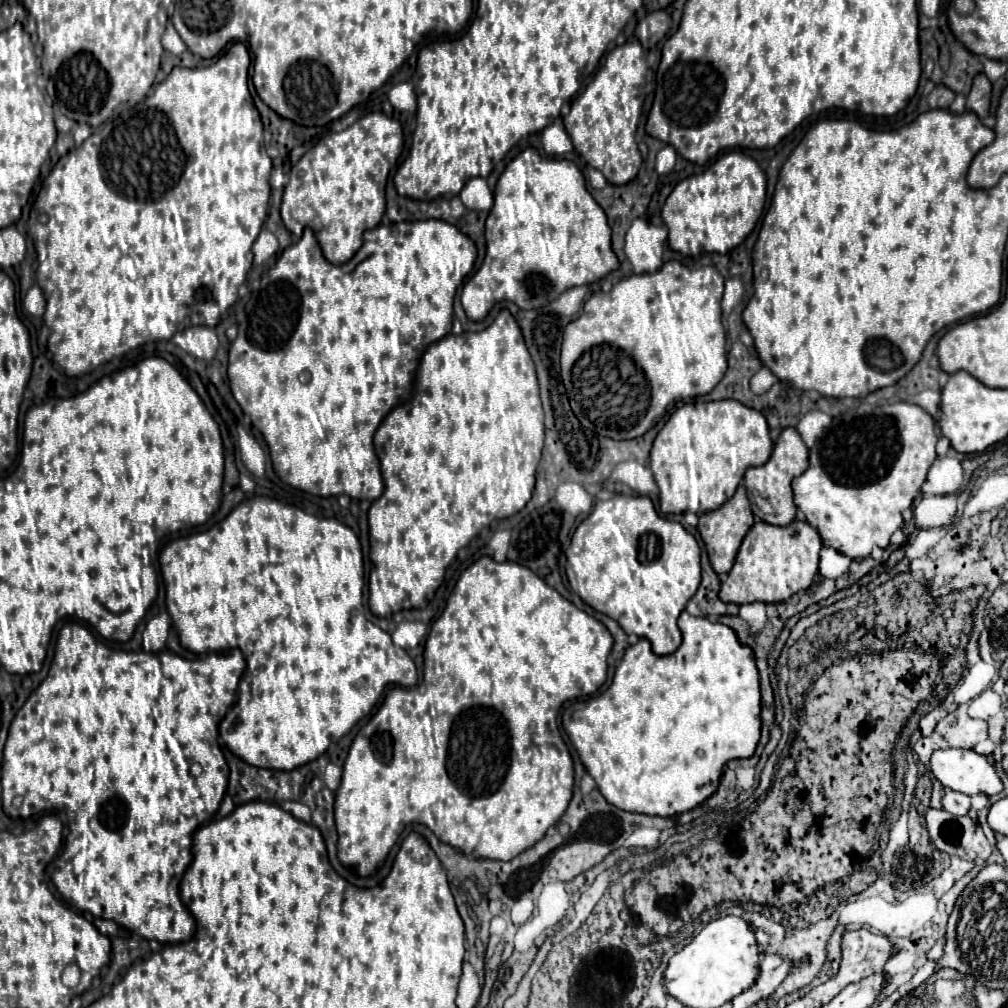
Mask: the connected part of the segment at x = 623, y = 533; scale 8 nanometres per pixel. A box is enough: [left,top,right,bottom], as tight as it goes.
[565,494,701,654]

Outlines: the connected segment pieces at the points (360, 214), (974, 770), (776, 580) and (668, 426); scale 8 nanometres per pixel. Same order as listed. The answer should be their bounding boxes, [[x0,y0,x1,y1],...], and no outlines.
[[280,112,403,264],[931,750,1003,796],[719,520,821,602],[649,398,773,514]]

